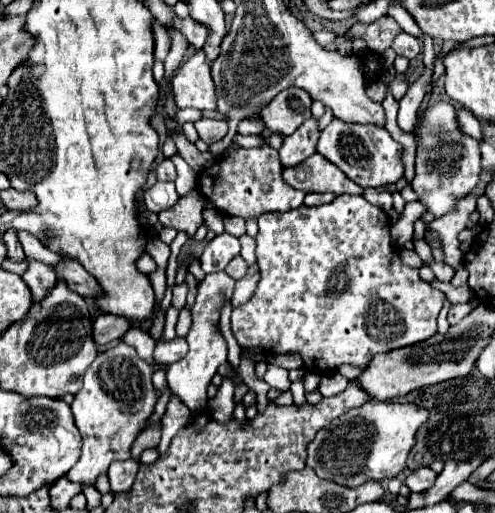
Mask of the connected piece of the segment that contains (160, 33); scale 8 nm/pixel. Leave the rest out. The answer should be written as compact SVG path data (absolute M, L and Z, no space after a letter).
M157 23L153 25L153 31L155 31L155 59L157 61L165 61L167 57L167 51L169 51L169 37L167 37L167 31Z

